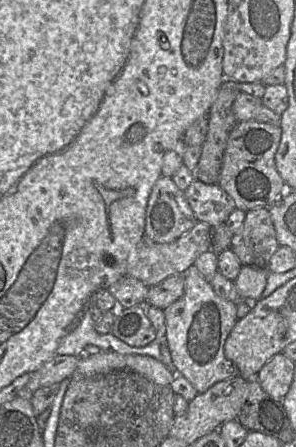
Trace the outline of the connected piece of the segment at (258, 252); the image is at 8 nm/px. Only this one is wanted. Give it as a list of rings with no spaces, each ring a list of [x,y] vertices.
[[[255,208],[246,212],[241,229],[232,237],[230,249],[242,265],[268,269],[279,246],[269,208]]]

